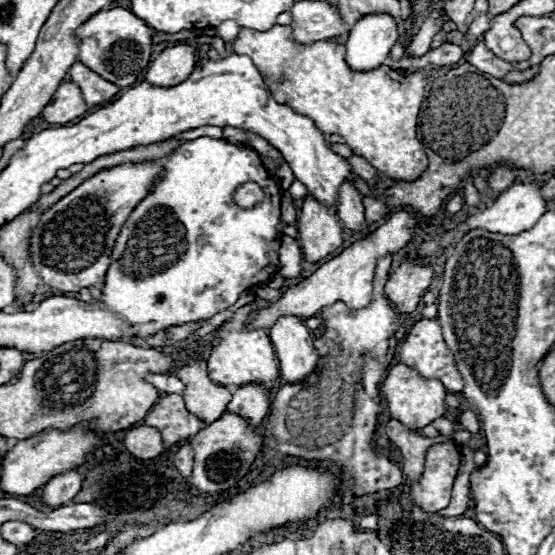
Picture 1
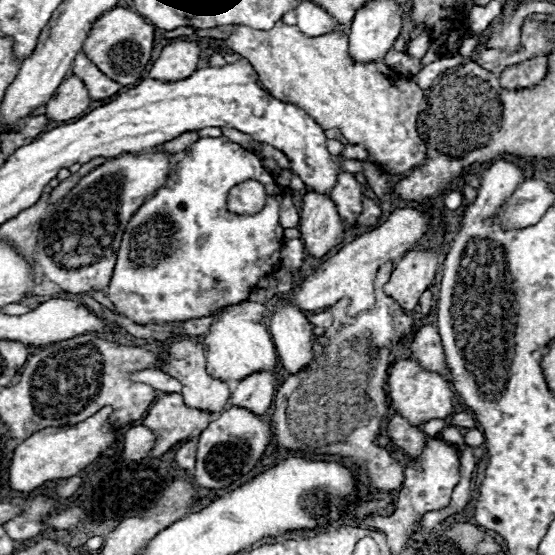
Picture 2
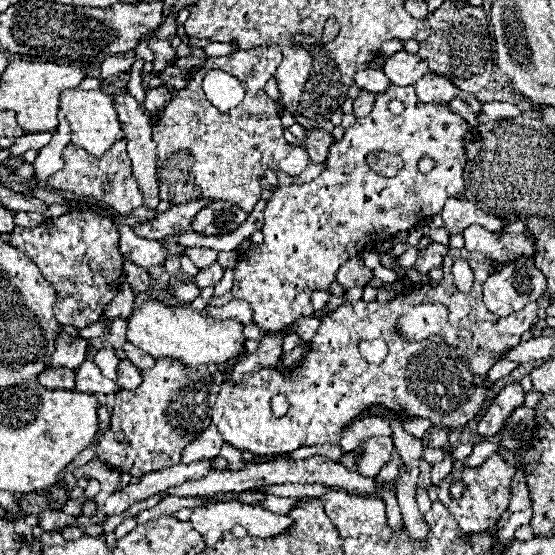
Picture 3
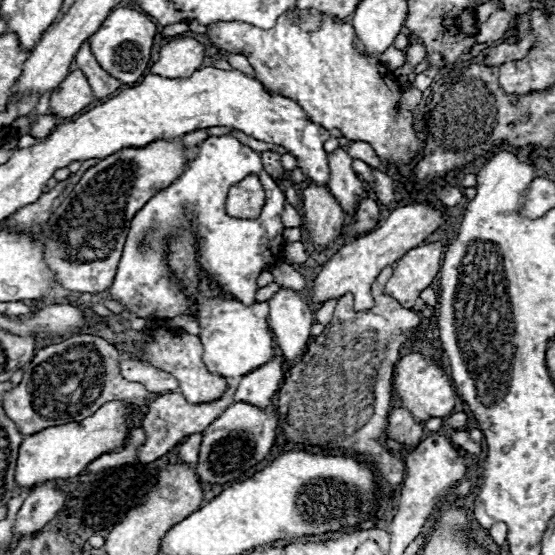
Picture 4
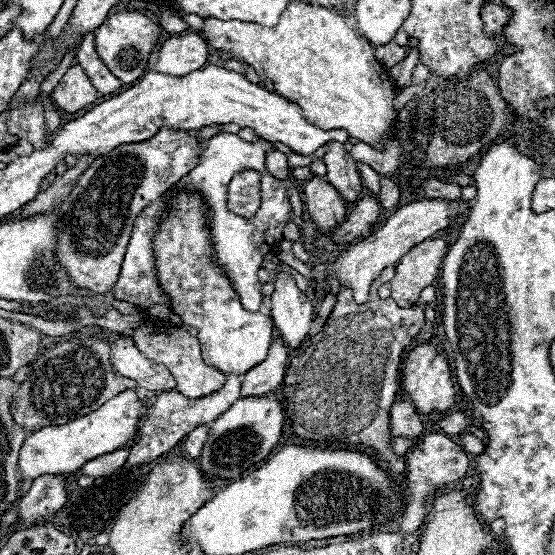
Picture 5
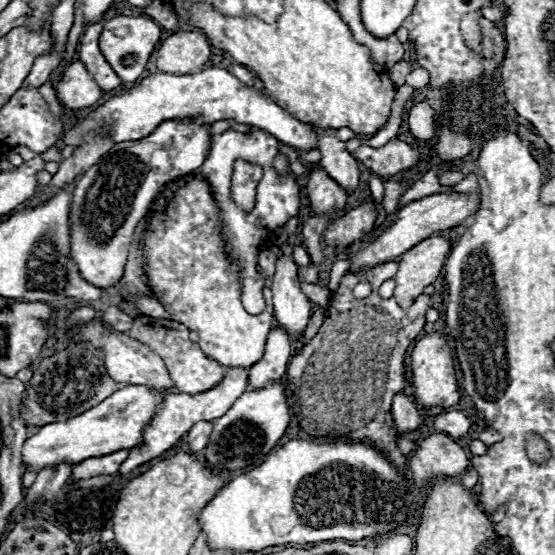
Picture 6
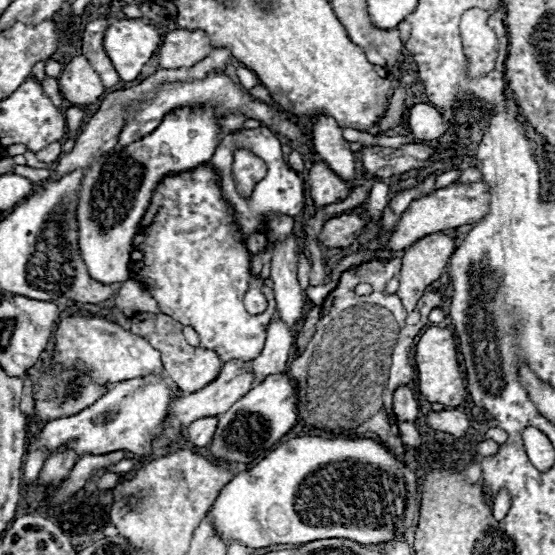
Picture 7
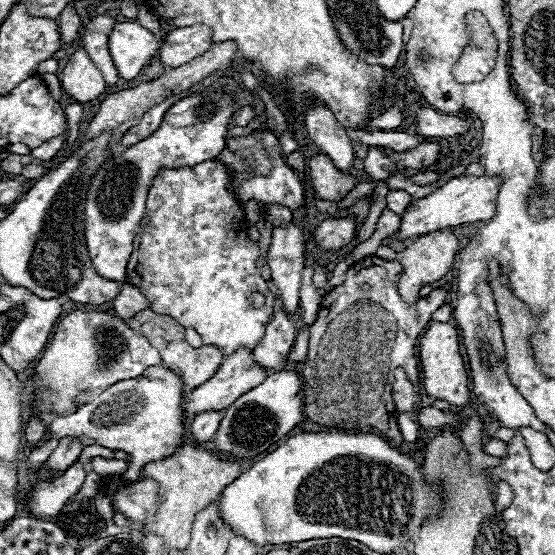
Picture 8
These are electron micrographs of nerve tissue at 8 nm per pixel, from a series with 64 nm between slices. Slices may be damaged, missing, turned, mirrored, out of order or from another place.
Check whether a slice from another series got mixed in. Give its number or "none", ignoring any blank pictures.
3

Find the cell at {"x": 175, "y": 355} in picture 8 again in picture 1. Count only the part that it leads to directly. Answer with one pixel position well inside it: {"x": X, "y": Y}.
{"x": 206, "y": 399}

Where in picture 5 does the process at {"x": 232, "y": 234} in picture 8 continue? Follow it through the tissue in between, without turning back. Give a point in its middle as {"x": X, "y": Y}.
{"x": 233, "y": 339}

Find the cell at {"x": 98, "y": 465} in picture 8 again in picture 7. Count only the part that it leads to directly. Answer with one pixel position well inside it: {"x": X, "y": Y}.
{"x": 124, "y": 467}

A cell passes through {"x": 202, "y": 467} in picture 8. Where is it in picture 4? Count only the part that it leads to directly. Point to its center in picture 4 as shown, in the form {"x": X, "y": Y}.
{"x": 133, "y": 547}

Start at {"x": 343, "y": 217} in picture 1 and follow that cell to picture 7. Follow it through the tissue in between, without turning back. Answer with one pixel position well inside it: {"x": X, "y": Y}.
{"x": 328, "y": 142}

